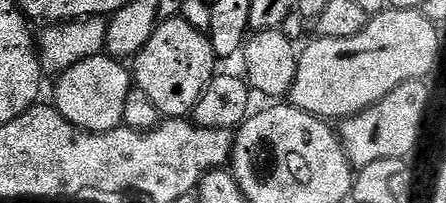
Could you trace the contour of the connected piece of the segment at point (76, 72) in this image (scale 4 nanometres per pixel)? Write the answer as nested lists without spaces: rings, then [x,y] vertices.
[[[104,52],[97,56],[89,56],[89,60],[81,60],[64,74],[58,75],[54,79],[53,105],[59,115],[90,134],[109,132],[123,125],[125,100],[129,100],[129,92],[133,88],[132,71],[123,66],[126,65],[120,59],[112,58]]]

